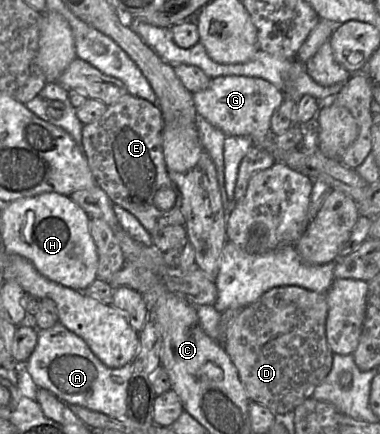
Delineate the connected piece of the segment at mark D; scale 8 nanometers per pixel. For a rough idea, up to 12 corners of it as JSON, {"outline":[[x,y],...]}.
{"outline":[[274,287],[223,346],[251,401],[280,416],[333,361],[327,293]]}

